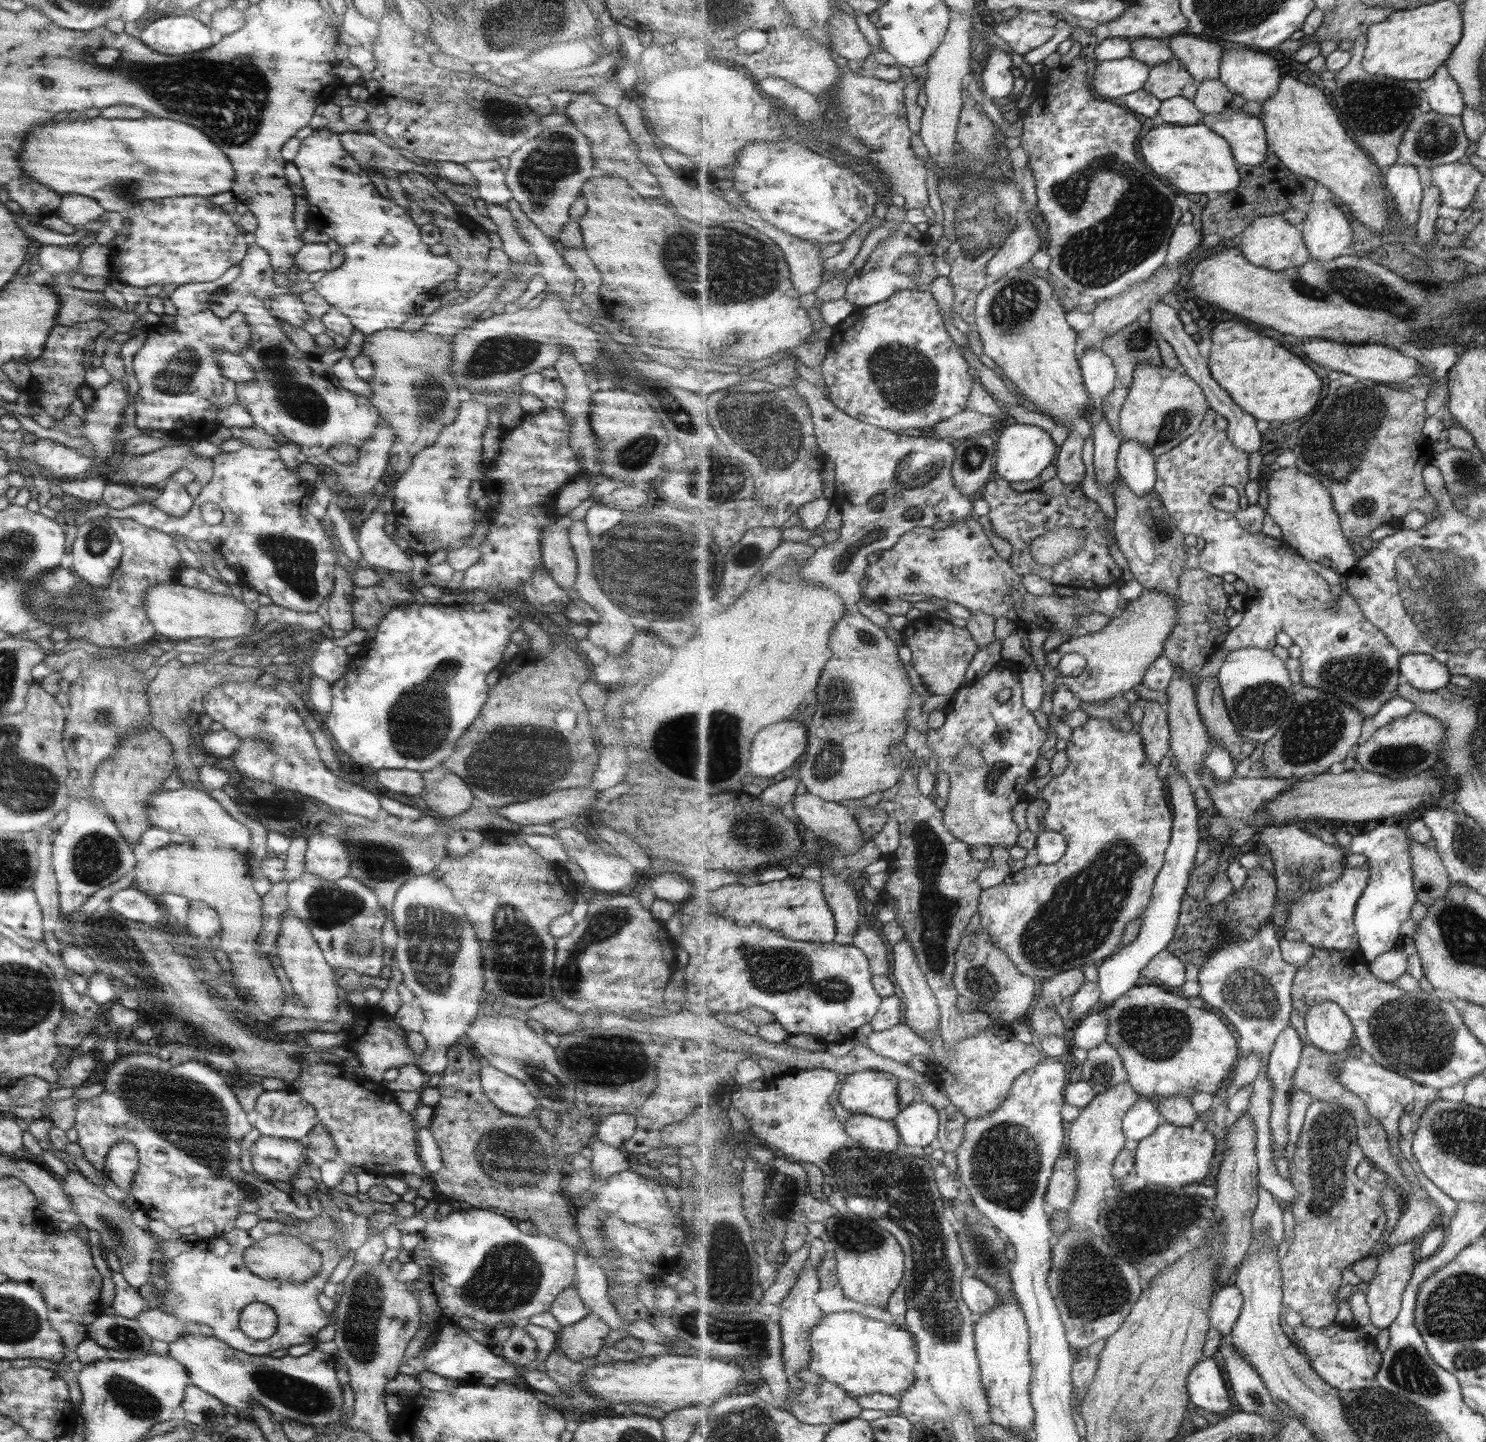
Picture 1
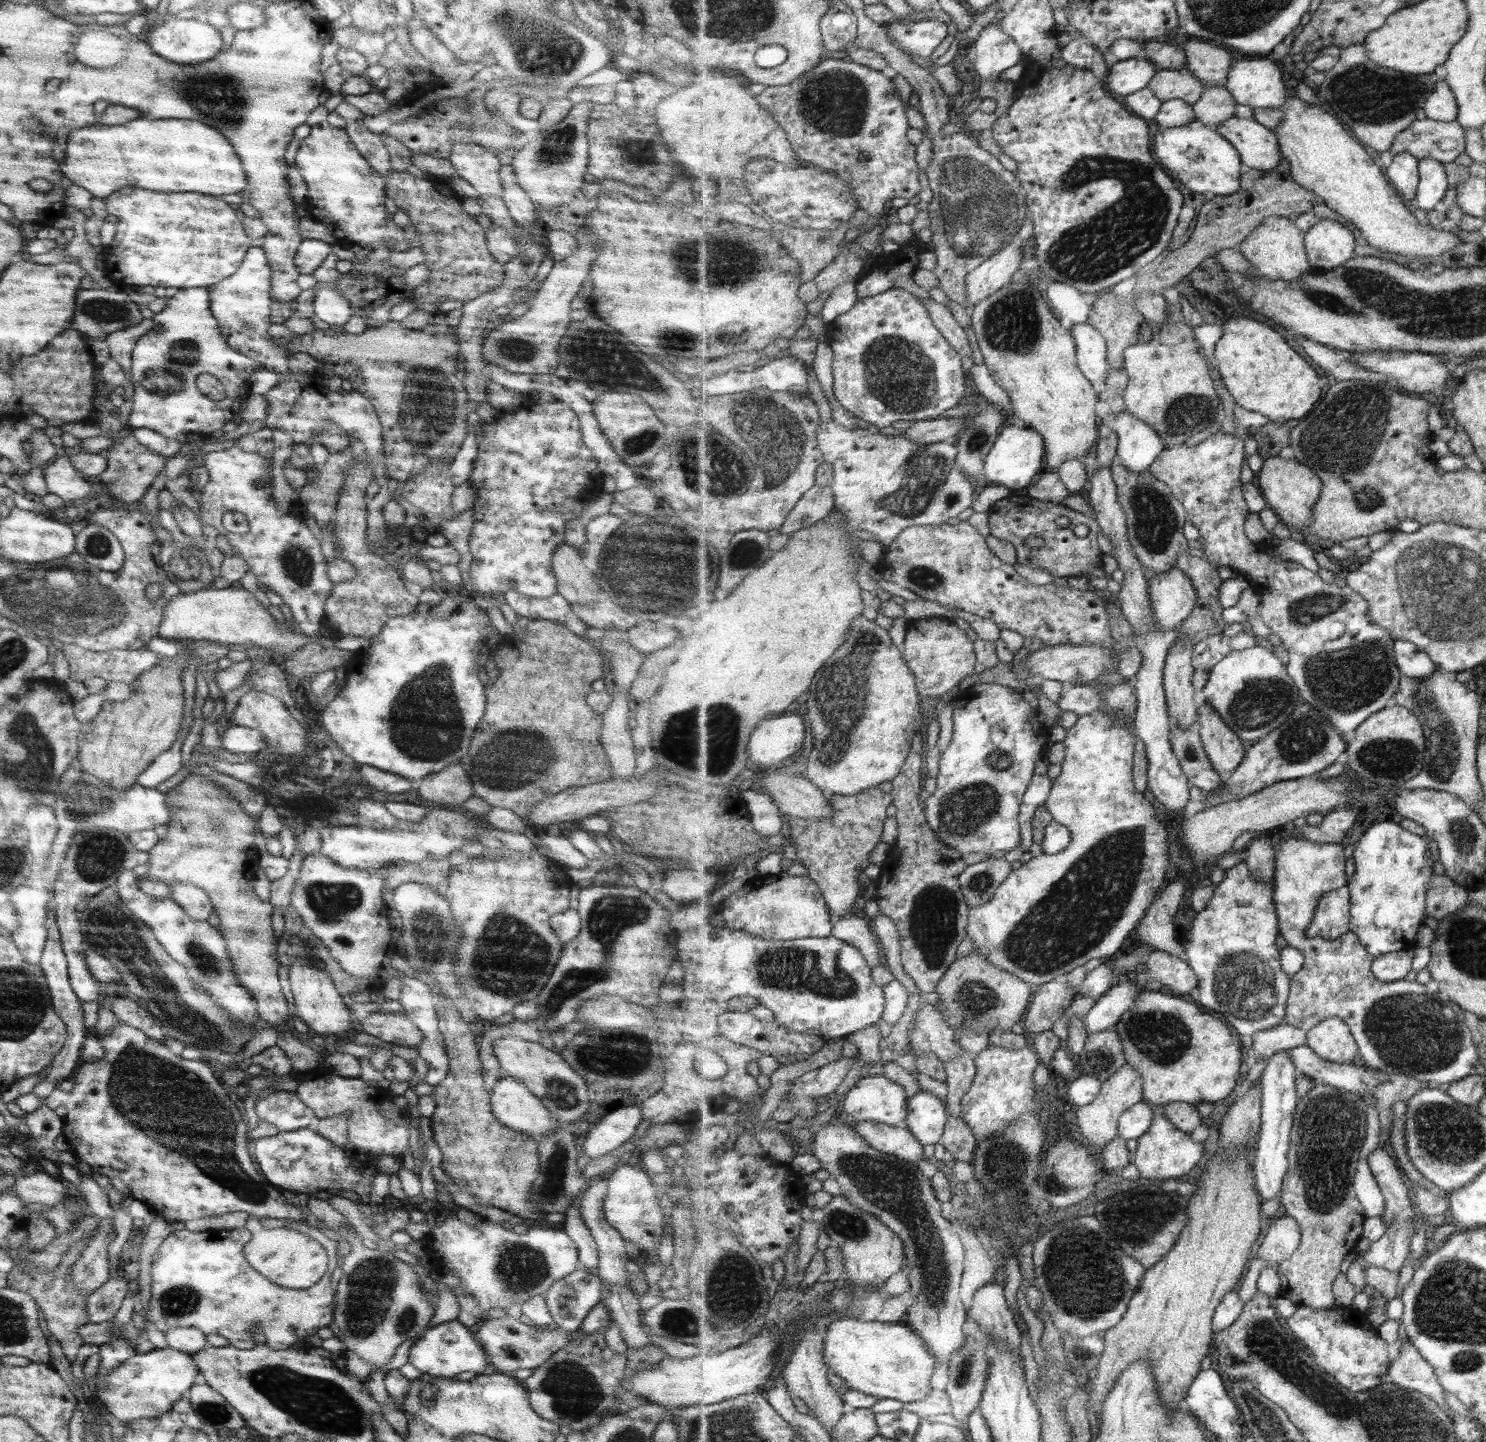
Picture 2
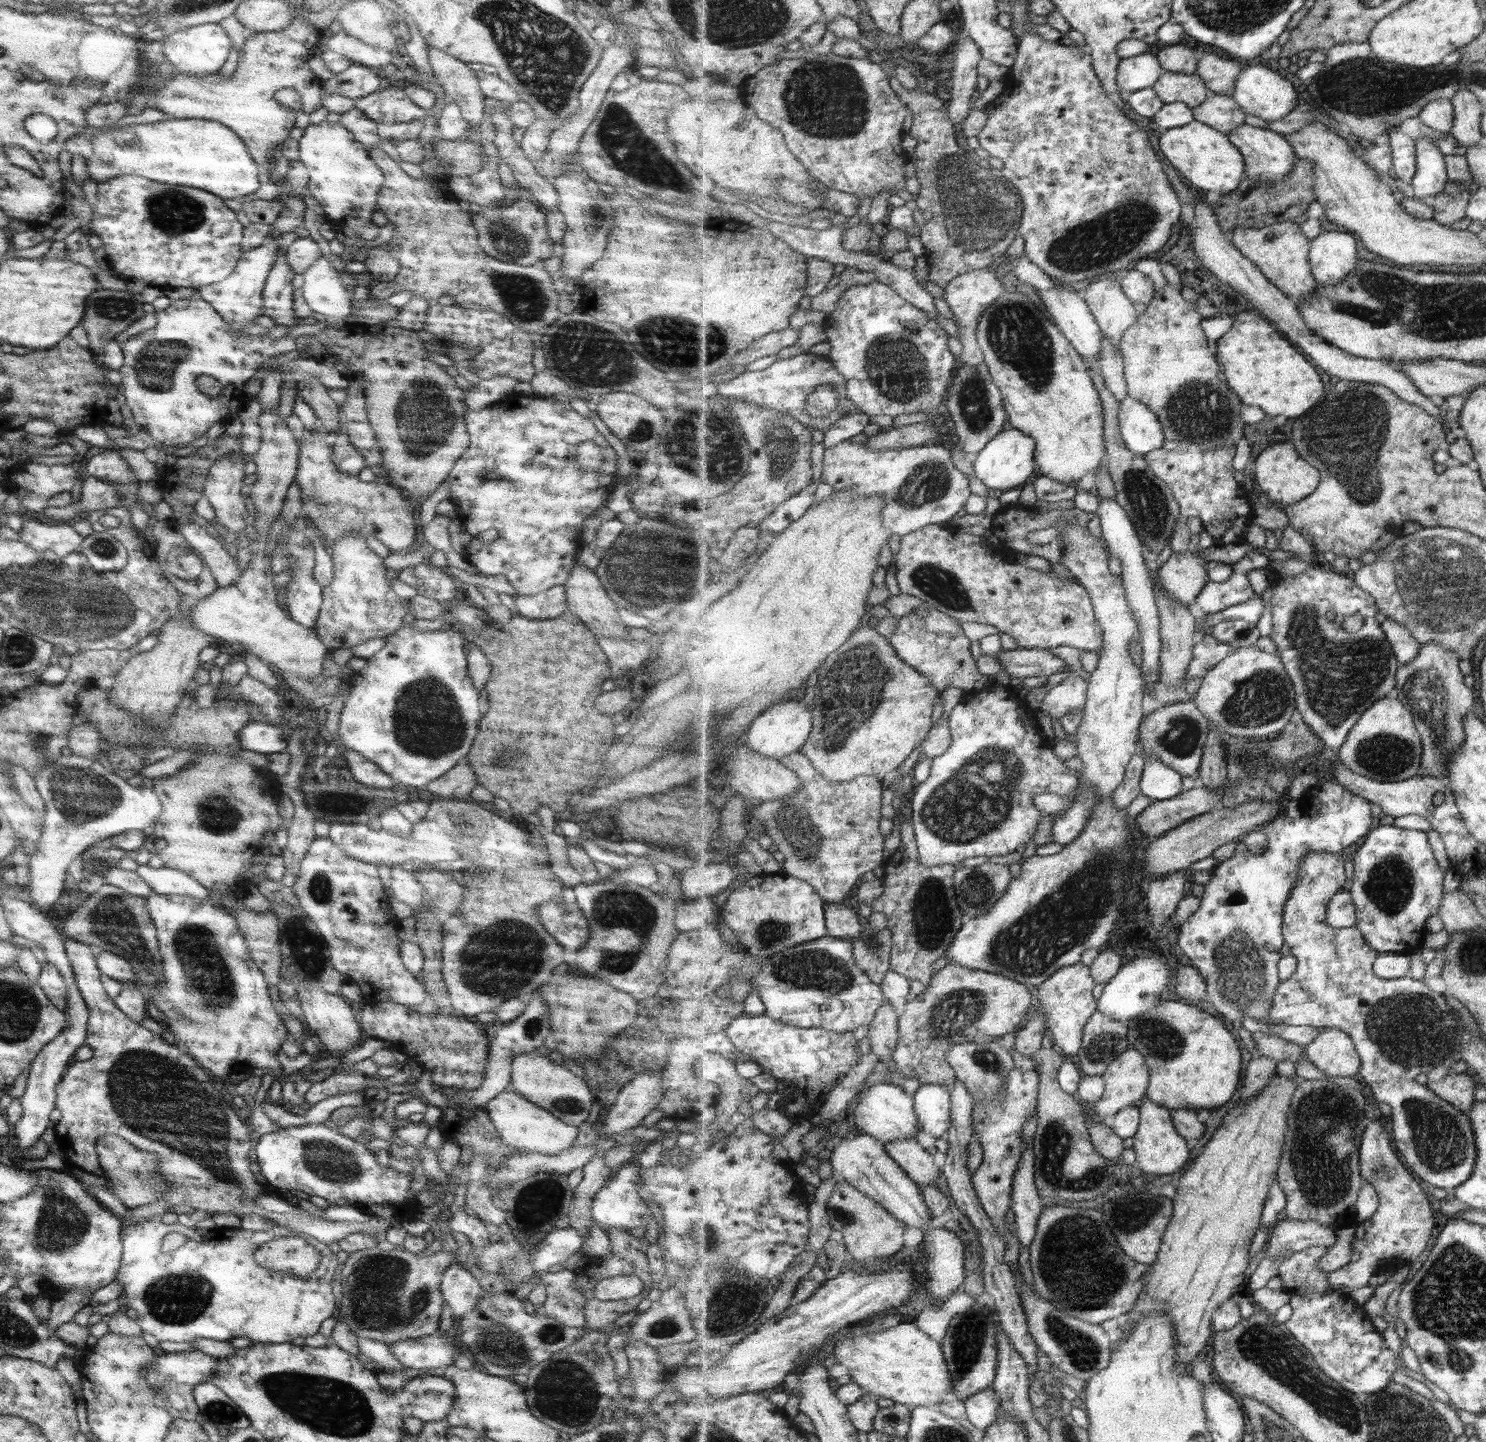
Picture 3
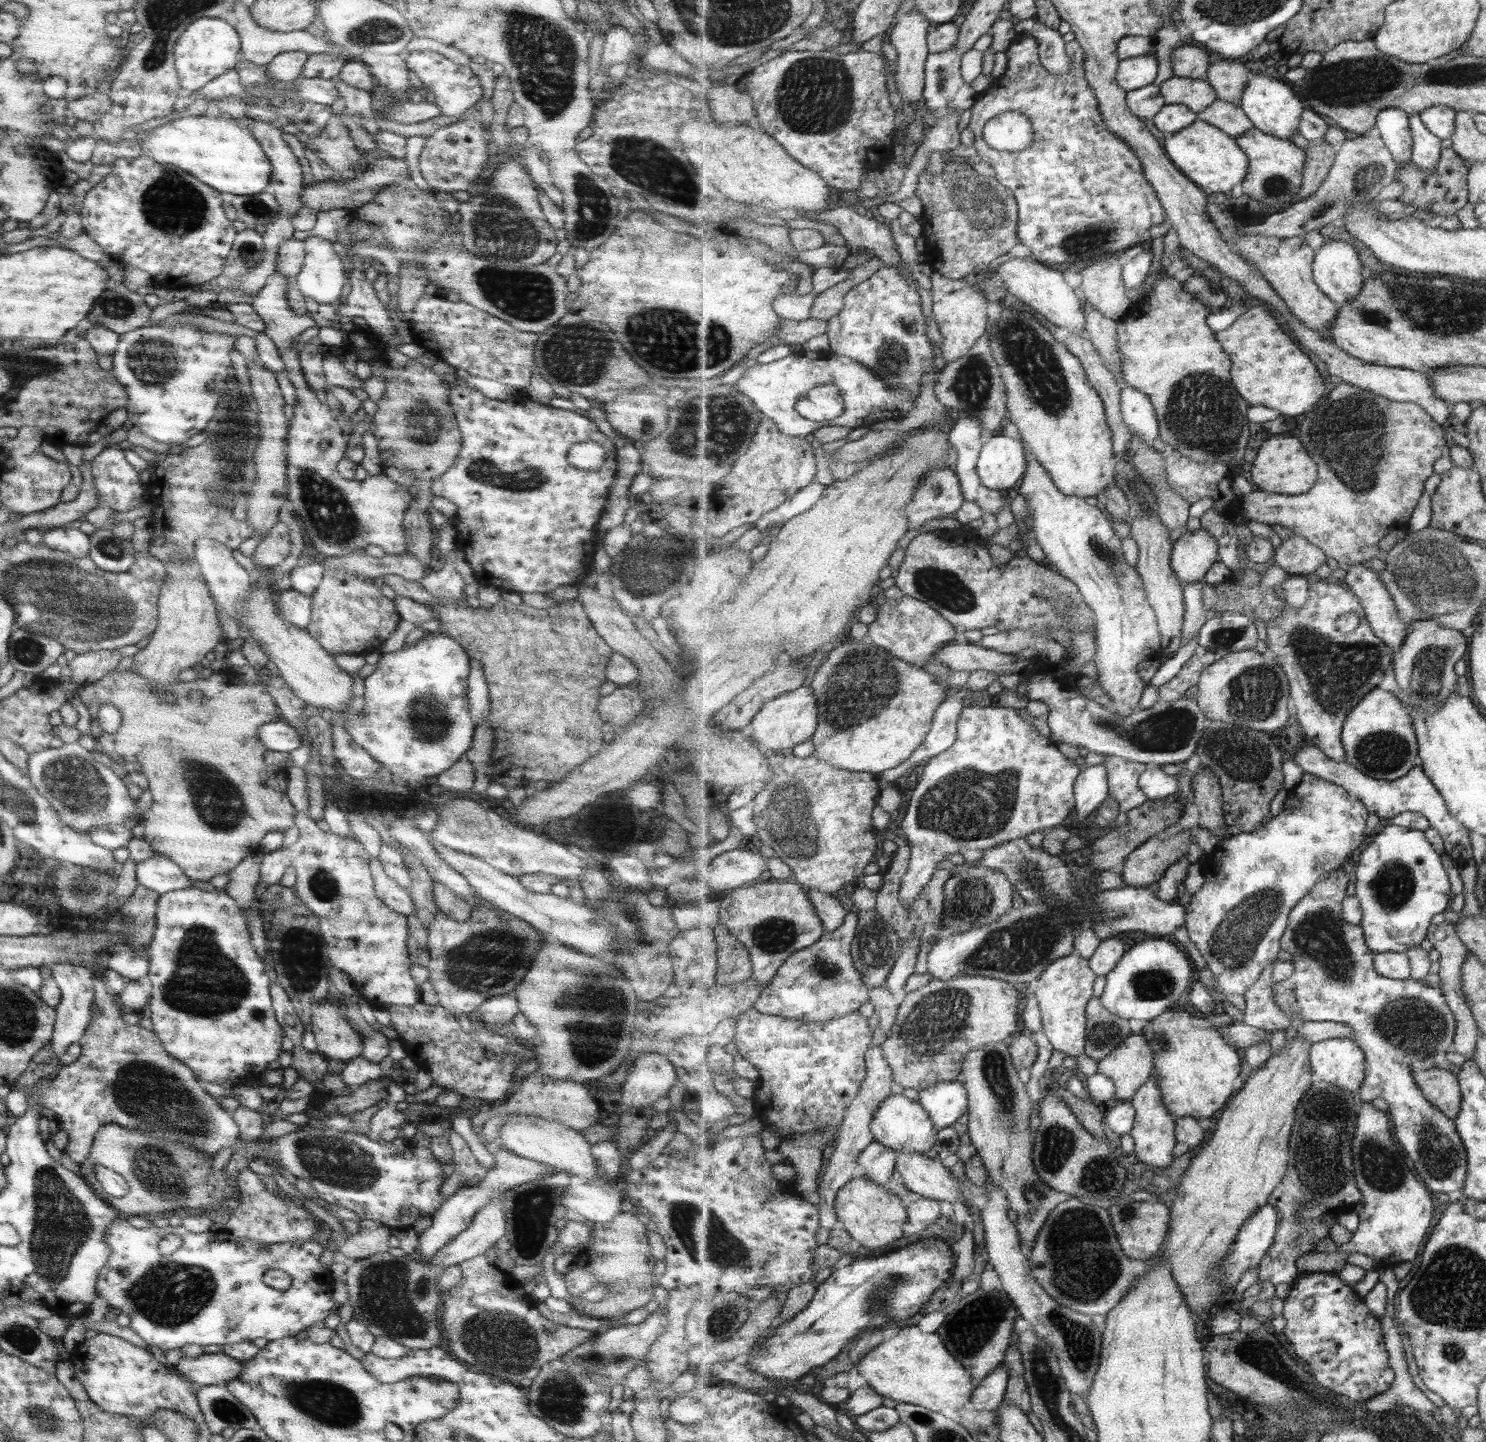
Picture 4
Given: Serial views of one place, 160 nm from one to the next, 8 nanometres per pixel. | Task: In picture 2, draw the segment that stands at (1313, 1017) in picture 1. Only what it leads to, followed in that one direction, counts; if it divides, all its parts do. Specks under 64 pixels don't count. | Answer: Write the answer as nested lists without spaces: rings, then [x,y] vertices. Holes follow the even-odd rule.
[[[1339,1017],[1327,1019],[1307,1033],[1309,1045],[1321,1058],[1347,1064],[1359,1061],[1358,1043],[1350,1027]]]

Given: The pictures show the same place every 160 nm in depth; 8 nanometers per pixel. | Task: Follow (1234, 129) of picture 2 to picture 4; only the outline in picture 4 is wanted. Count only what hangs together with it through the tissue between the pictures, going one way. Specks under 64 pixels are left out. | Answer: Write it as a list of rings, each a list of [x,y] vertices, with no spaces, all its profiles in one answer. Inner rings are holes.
[[[1253,127],[1243,136],[1237,138],[1239,146],[1243,147],[1250,158],[1250,172],[1241,184],[1242,192],[1251,198],[1270,206],[1273,210],[1284,211],[1292,198],[1302,190],[1304,170],[1306,170],[1306,149],[1295,146],[1291,140],[1283,140],[1265,134]]]

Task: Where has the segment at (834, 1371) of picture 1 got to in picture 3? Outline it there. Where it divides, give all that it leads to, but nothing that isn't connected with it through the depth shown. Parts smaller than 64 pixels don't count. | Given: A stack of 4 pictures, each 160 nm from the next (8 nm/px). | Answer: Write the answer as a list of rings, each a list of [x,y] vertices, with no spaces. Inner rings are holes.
[[[907,1320],[877,1332],[846,1337],[836,1344],[834,1356],[866,1393],[889,1399],[894,1404],[932,1408],[954,1396],[951,1372],[941,1343],[923,1332],[915,1321]]]

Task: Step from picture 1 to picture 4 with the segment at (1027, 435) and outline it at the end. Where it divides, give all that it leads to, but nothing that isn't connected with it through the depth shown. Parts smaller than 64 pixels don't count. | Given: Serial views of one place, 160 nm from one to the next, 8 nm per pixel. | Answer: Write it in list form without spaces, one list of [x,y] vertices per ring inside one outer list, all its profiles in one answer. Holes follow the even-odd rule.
[[[999,433],[993,436],[986,442],[977,464],[977,470],[982,483],[996,491],[1004,491],[1012,493],[1016,490],[1015,484],[1022,482],[1027,474],[1027,458],[1028,451],[1026,450],[1025,442],[1002,436]]]

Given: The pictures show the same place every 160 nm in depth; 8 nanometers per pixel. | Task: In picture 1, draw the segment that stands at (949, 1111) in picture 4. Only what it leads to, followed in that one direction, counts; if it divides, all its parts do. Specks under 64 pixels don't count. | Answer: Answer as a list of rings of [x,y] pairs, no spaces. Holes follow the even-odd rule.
[[[921,1099],[902,1109],[894,1123],[901,1135],[902,1144],[921,1148],[933,1145],[941,1126],[939,1111]]]

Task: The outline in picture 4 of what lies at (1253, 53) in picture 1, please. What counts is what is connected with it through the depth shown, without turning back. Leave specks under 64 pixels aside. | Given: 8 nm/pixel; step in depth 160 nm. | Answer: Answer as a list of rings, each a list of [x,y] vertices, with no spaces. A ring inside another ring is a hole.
[[[1267,74],[1253,76],[1243,93],[1241,108],[1254,122],[1254,127],[1265,134],[1283,140],[1293,140],[1295,134],[1301,133],[1300,124],[1302,124],[1305,104],[1283,78],[1275,78],[1275,76],[1267,76]]]

